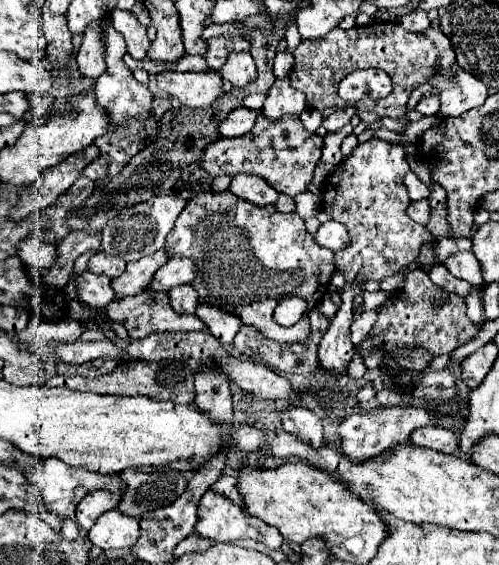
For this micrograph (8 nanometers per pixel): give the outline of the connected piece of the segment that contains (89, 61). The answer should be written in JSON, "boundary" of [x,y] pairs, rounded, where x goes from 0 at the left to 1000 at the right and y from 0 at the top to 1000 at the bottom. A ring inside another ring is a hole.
{"boundary":[[[186,37],[166,58],[166,76],[150,101],[162,133],[182,136],[182,140],[194,140],[198,133],[210,129],[210,104],[206,104],[210,83],[202,73],[206,58],[198,58],[198,55],[202,55],[202,41]]]}

